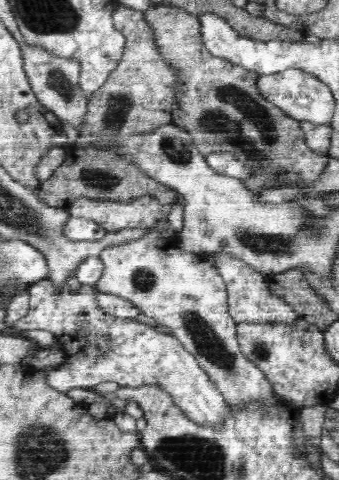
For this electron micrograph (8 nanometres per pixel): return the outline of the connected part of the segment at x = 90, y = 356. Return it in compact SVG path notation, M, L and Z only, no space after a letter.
M90 256L75 269L76 279L81 283L76 292L66 284L60 288L48 279L37 281L29 289L29 309L22 318L18 318L16 325L50 331L63 347L66 357L62 365L45 368L47 385L58 392L68 392L74 388L91 390L104 382L113 382L121 387L157 383L194 422L210 426L217 424L225 416L227 400L182 342L148 324L114 317L100 310L95 301L94 285L103 269L103 261L98 256Z

